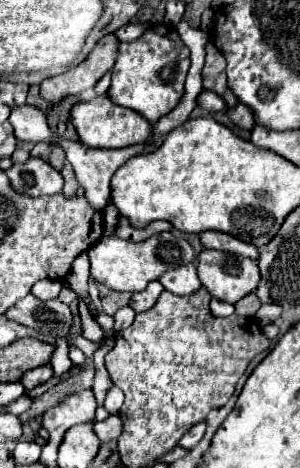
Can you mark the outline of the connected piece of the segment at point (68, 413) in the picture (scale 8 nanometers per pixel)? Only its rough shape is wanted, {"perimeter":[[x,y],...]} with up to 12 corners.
{"perimeter":[[82,390],[46,410],[48,440],[96,422],[94,392]]}

